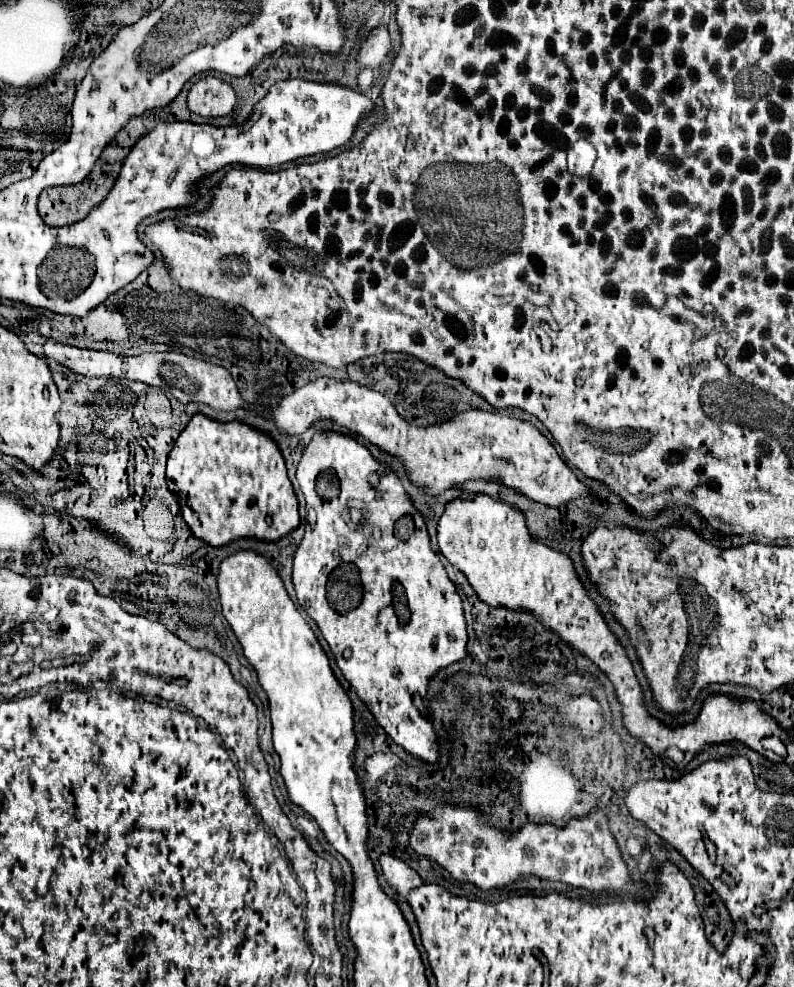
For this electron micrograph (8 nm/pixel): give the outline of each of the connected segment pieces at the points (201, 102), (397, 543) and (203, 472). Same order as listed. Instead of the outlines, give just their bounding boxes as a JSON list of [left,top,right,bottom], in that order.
[[188,77,236,117],[292,431,468,761],[166,413,300,547]]

